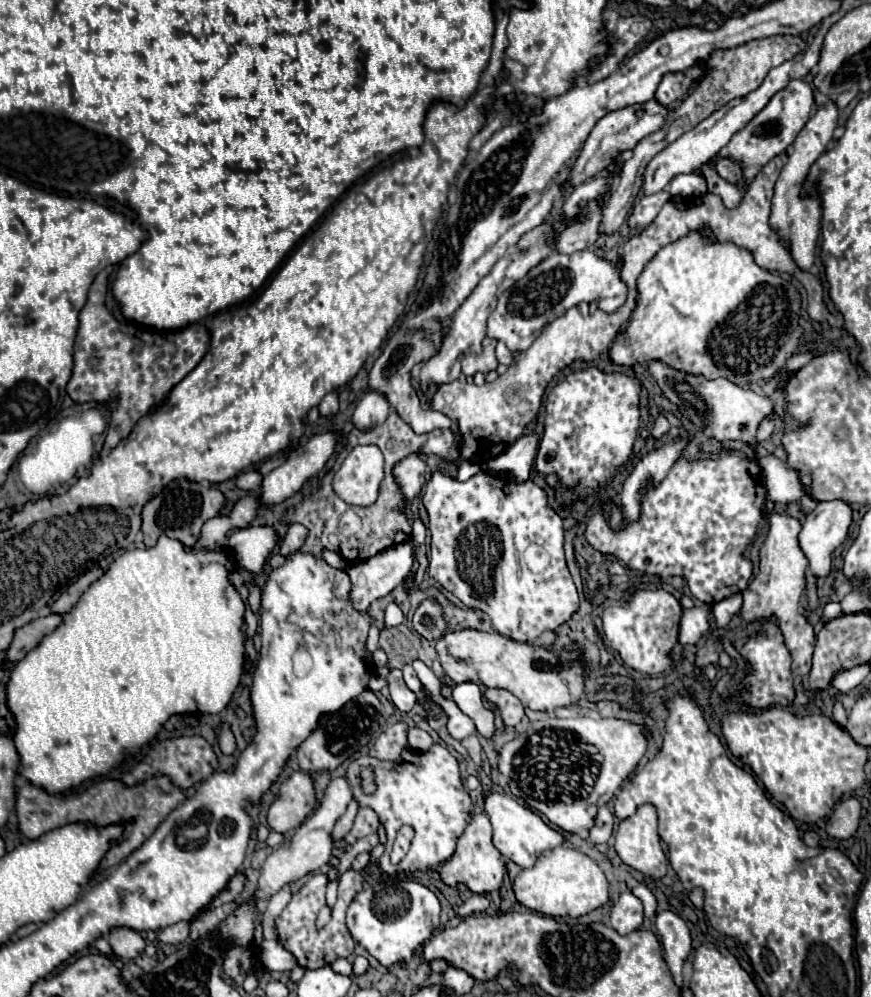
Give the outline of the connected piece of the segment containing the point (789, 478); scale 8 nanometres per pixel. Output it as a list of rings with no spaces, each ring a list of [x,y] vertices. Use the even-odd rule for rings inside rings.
[[[757,456],[759,468],[763,468],[763,486],[767,488],[767,498],[773,502],[799,502],[805,494],[799,484],[797,472],[789,470],[785,462],[775,456]]]

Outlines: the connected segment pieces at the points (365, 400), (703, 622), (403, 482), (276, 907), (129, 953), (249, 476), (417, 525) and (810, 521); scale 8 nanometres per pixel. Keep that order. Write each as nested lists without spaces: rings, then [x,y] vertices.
[[[367,392],[355,406],[353,410],[353,416],[351,416],[351,422],[357,430],[361,432],[367,432],[371,430],[373,426],[377,424],[383,424],[389,416],[389,404],[387,400],[381,396],[381,394],[375,394],[375,392]]]
[[[709,606],[683,610],[681,624],[679,624],[679,642],[681,644],[697,644],[701,636],[707,634],[711,626],[709,620]]]
[[[419,454],[407,456],[399,464],[395,464],[393,478],[399,486],[405,506],[421,492],[421,488],[425,484],[425,474],[427,474],[427,466],[423,462],[423,456],[419,456]]]
[[[285,886],[281,892],[277,892],[275,896],[269,898],[269,902],[267,902],[267,906],[265,906],[265,912],[263,912],[263,938],[267,938],[267,940],[277,938],[275,920],[277,920],[277,916],[281,914],[281,910],[289,904],[289,900],[291,900],[291,890],[289,890],[289,886]]]
[[[129,928],[111,930],[107,940],[109,940],[113,952],[119,958],[125,958],[125,960],[137,958],[143,952],[143,948],[145,948],[145,940],[141,938],[141,934],[135,932],[135,930],[129,930]]]
[[[251,470],[251,472],[243,472],[237,476],[237,488],[241,490],[259,490],[261,486],[261,474],[257,470]]]
[[[417,518],[415,522],[413,522],[413,532],[411,532],[411,540],[415,542],[415,544],[423,544],[425,542],[425,536],[427,536],[427,528],[425,528],[425,524]]]
[[[819,502],[815,512],[811,512],[799,532],[799,546],[809,562],[809,570],[815,578],[825,578],[831,568],[831,552],[841,546],[841,542],[847,538],[847,530],[851,524],[851,508],[847,502]]]

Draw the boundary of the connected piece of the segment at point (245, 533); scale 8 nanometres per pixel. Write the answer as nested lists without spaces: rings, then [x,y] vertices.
[[[247,528],[237,530],[229,538],[229,548],[239,564],[249,572],[263,572],[267,556],[277,546],[279,538],[273,528]]]

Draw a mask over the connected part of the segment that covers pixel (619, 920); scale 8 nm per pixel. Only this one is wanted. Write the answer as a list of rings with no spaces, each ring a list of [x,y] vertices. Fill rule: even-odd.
[[[623,892],[611,908],[611,928],[619,934],[629,934],[643,924],[643,904],[631,892]]]

